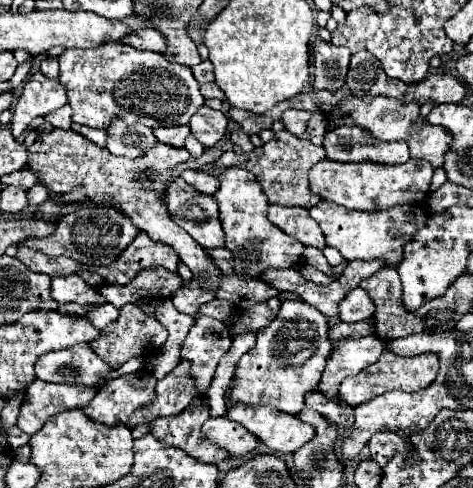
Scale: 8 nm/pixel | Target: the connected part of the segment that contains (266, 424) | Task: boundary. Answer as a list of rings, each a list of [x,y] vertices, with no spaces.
[[[228,404],[230,420],[240,422],[246,430],[258,436],[268,448],[292,454],[314,438],[314,426],[298,420],[298,416],[284,414],[274,406],[246,406]]]

